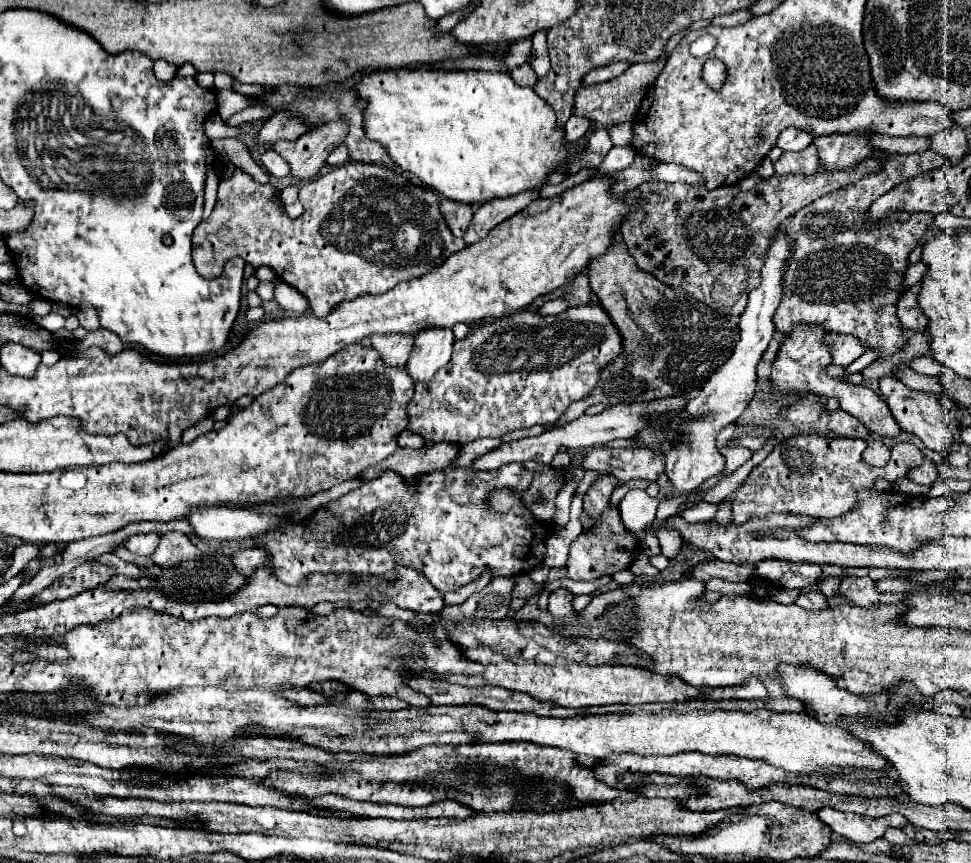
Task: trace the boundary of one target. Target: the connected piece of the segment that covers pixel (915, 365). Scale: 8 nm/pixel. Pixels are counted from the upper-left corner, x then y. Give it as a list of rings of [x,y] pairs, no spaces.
[[[917,357],[911,363],[911,369],[919,371],[923,375],[941,375],[943,373],[943,365],[937,359],[933,359],[933,357]]]

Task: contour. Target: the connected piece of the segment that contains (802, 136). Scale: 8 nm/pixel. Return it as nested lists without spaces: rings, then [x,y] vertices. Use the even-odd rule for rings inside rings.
[[[789,127],[789,129],[781,131],[781,135],[777,139],[777,147],[783,151],[803,151],[811,141],[813,141],[811,133],[805,133],[797,127]]]

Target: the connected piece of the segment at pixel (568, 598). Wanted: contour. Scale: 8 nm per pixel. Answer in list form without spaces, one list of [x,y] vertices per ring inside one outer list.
[[[557,589],[555,593],[549,595],[549,613],[555,619],[569,619],[575,615],[573,609],[573,595],[569,595],[567,589]]]

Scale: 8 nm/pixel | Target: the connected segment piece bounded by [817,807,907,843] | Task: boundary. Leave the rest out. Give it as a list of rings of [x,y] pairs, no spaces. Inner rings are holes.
[[[825,807],[825,809],[819,809],[817,815],[837,835],[841,835],[853,843],[871,843],[871,841],[879,839],[885,833],[885,829],[907,825],[905,817],[899,813],[881,817],[881,819],[869,819],[869,817],[861,817],[857,813],[841,813],[841,811]]]

